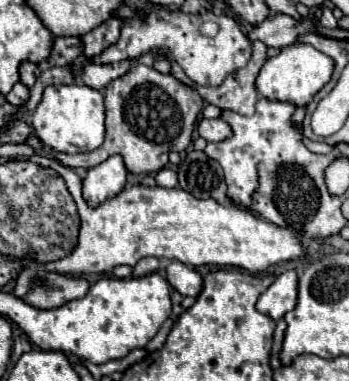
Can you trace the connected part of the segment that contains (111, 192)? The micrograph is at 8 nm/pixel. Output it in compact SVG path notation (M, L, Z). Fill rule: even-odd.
M119 154L109 156L105 162L87 170L83 180L83 198L89 206L97 206L107 198L117 196L127 182L127 170Z

